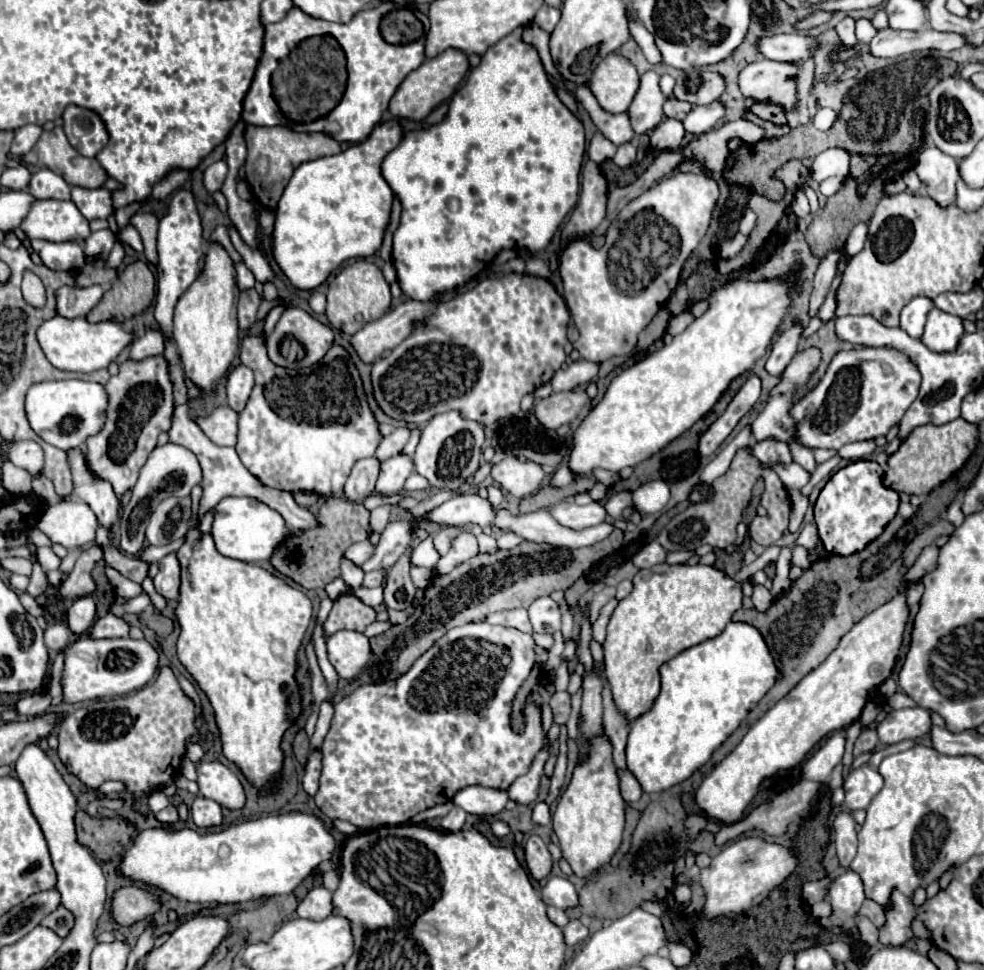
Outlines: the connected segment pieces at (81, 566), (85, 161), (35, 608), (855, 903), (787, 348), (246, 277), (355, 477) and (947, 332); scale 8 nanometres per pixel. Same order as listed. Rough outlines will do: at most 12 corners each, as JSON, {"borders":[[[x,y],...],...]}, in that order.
{"borders":[[[100,546],[80,552],[74,570],[60,584],[64,598],[94,592],[92,568],[102,558]],[[62,128],[44,130],[20,160],[50,168],[72,186],[100,188],[96,158],[68,144]],[[20,594],[22,606],[32,614],[40,616],[42,608],[30,594]],[[856,872],[838,876],[828,900],[832,914],[816,918],[826,930],[848,926],[864,902]],[[794,324],[774,342],[764,366],[778,376],[798,352],[802,328]],[[234,262],[238,288],[254,286],[252,272],[244,262]],[[376,458],[358,460],[344,484],[350,502],[364,502],[380,472]],[[932,308],[922,342],[952,352],[964,336],[962,318]]]}

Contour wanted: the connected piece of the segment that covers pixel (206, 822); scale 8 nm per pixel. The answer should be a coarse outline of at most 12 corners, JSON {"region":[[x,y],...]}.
{"region":[[198,796],[192,820],[198,828],[218,826],[222,808],[214,800]]}

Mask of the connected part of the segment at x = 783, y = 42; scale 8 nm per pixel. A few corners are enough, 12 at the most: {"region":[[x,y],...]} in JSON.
{"region":[[806,34],[760,40],[760,52],[776,62],[804,64],[818,48]]}

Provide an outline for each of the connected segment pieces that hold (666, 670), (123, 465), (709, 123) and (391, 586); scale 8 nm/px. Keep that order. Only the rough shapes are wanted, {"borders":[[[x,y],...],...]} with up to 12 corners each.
{"borders":[[[750,624],[660,666],[630,722],[648,794],[704,766],[774,686]],[[162,356],[120,366],[88,468],[120,498],[170,428]],[[720,100],[694,106],[682,124],[700,136],[724,116]],[[410,550],[390,568],[384,604],[404,610],[416,586],[410,580]]]}

